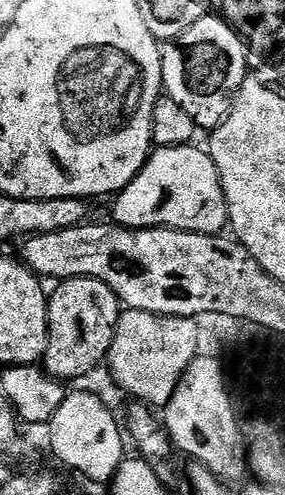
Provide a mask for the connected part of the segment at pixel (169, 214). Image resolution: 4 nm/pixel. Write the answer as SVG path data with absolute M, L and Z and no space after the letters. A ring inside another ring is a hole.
M197 145L157 147L115 202L112 222L119 227L170 227L200 235L221 235L229 227L229 206L217 166L208 150L200 151Z

